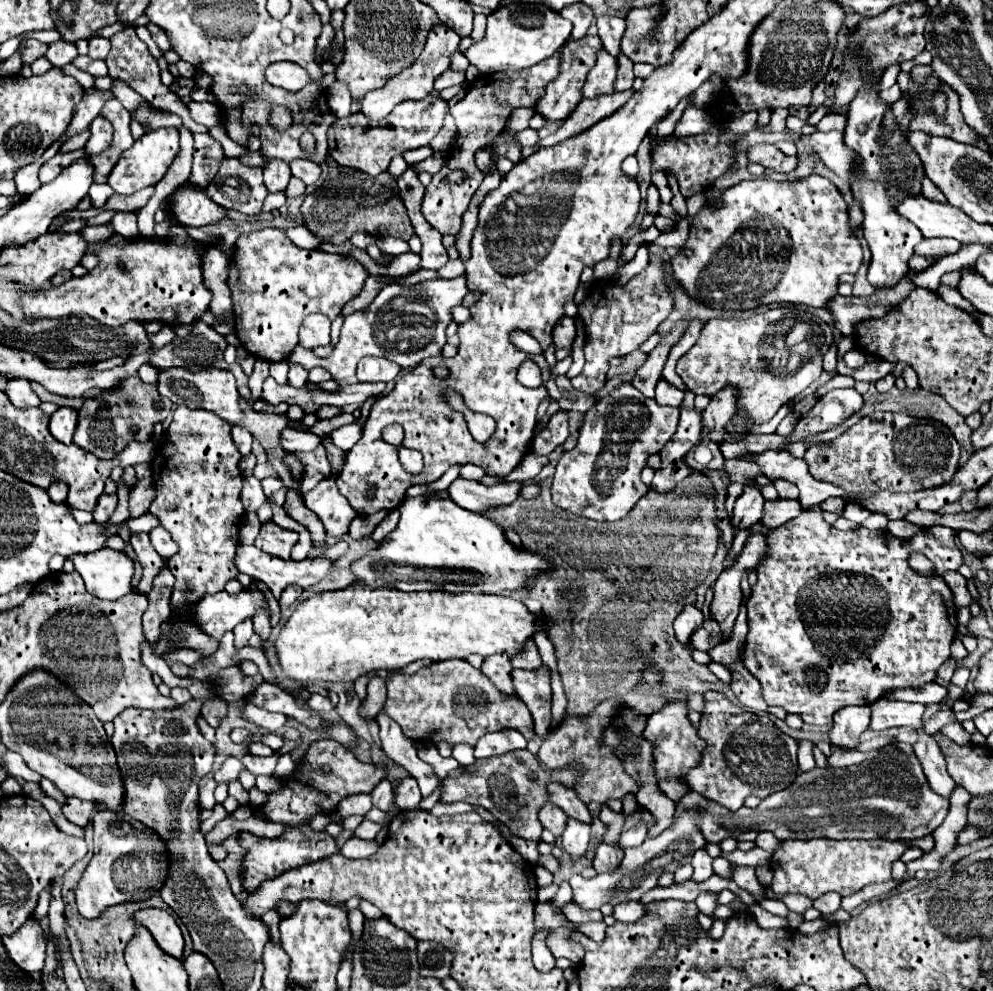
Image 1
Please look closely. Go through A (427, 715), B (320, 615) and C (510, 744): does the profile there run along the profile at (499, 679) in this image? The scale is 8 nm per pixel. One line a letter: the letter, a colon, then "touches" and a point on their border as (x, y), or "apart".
A: touches (494, 684)
B: touches (497, 653)
C: apart

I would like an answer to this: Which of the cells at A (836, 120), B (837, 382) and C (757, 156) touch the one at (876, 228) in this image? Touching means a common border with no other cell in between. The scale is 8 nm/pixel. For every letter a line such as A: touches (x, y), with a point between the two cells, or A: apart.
A: touches (845, 123)
B: apart
C: apart

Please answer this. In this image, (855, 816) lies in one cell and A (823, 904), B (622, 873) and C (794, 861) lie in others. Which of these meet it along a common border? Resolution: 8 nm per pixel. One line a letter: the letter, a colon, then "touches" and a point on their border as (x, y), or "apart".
A: apart
B: touches (698, 827)
C: touches (844, 838)

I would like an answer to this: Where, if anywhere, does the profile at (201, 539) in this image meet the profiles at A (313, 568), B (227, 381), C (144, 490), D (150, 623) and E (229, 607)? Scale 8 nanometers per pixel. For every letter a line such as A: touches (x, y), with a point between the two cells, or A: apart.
A: touches (234, 560)
B: touches (207, 410)
C: touches (156, 492)
D: touches (172, 587)
E: touches (201, 598)

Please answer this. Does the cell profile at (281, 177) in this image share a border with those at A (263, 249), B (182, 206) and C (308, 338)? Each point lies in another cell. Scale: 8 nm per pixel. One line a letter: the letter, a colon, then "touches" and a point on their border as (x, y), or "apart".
A: apart
B: apart
C: apart

